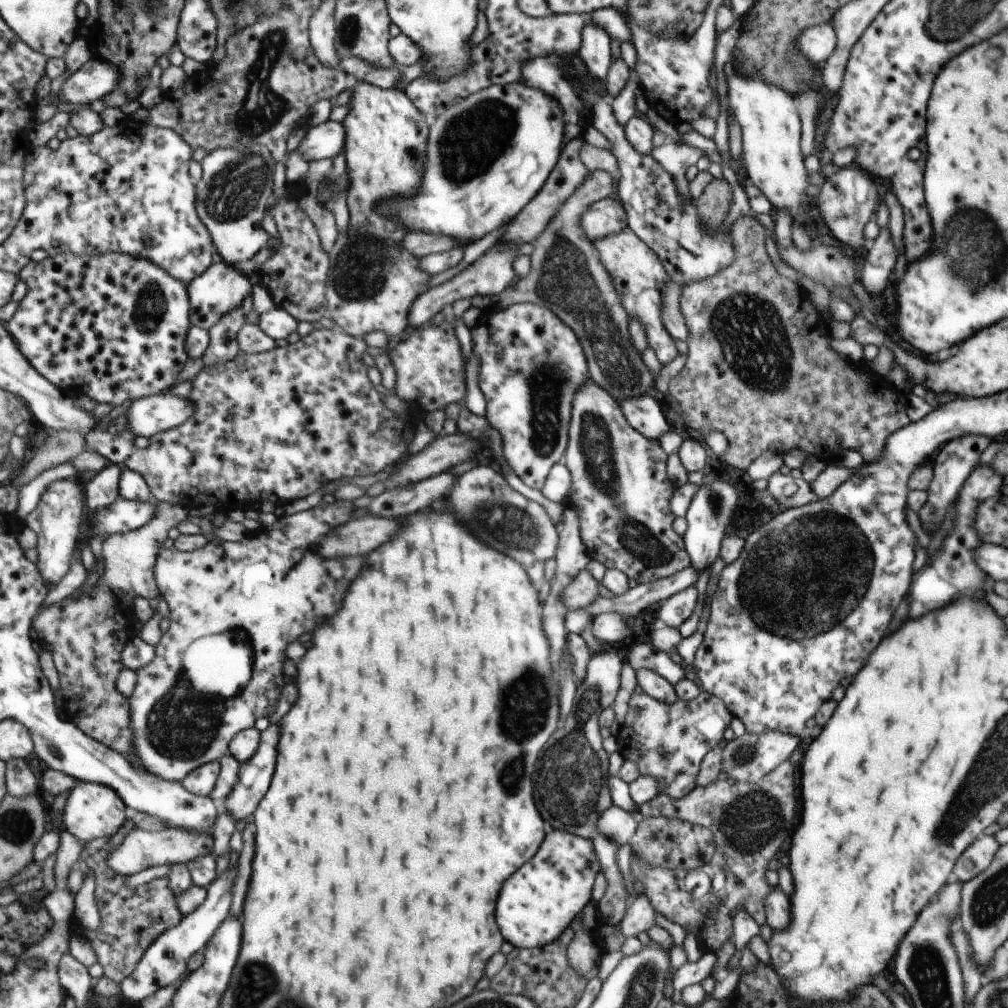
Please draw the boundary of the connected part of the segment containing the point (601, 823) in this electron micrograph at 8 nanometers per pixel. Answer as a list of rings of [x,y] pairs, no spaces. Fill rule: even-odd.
[[[613,804],[598,818],[596,834],[602,834],[614,840],[618,846],[623,846],[629,842],[638,828],[638,820],[634,819],[633,815],[630,810]]]

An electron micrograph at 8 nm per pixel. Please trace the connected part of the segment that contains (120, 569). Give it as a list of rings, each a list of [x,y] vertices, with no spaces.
[[[162,502],[160,504],[160,512],[158,512],[158,516],[156,516],[156,520],[154,522],[150,522],[148,526],[144,526],[137,531],[128,531],[126,533],[114,534],[109,536],[103,543],[103,556],[105,558],[105,572],[104,575],[101,576],[99,584],[95,585],[92,588],[91,593],[79,594],[78,598],[67,597],[62,601],[59,605],[54,603],[52,606],[48,606],[40,614],[34,621],[33,627],[35,628],[36,634],[40,634],[42,639],[44,639],[50,646],[52,646],[52,653],[55,664],[57,666],[57,670],[60,674],[61,680],[61,688],[64,694],[64,701],[67,703],[69,700],[84,700],[84,698],[88,698],[88,712],[74,712],[74,716],[69,718],[68,720],[72,720],[72,722],[76,723],[82,730],[86,730],[92,738],[98,738],[100,742],[104,742],[104,744],[108,744],[108,746],[114,746],[114,750],[116,752],[120,752],[120,754],[124,754],[136,768],[140,768],[140,770],[146,770],[146,772],[152,772],[152,770],[148,770],[142,762],[140,762],[140,758],[138,758],[138,754],[136,754],[136,732],[133,726],[133,718],[132,718],[132,704],[131,697],[126,696],[120,688],[118,688],[118,680],[120,680],[120,676],[122,676],[122,672],[126,670],[125,664],[125,650],[130,641],[133,641],[140,634],[140,628],[138,628],[138,619],[133,612],[134,604],[136,604],[136,600],[138,598],[147,598],[152,600],[152,598],[160,598],[162,596],[160,586],[157,580],[157,562],[160,557],[160,552],[162,548],[164,548],[164,542],[168,540],[170,534],[170,530],[172,528],[179,527],[182,524],[182,521],[186,522],[186,520],[190,519],[190,509],[185,506],[178,504],[168,504],[168,502]]]

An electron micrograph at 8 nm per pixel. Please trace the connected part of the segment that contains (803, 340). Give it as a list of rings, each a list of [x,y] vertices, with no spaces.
[[[746,216],[738,217],[731,224],[730,236],[732,236],[734,252],[736,252],[734,262],[728,268],[720,270],[716,276],[682,286],[680,308],[684,320],[686,320],[686,326],[688,326],[688,340],[685,340],[688,344],[688,358],[680,372],[671,378],[669,392],[680,404],[680,412],[682,412],[682,418],[684,418],[689,431],[698,431],[702,435],[708,434],[712,430],[722,432],[730,445],[726,462],[733,468],[740,470],[747,470],[764,450],[775,450],[776,453],[784,455],[791,449],[798,449],[803,451],[806,457],[814,456],[816,448],[818,450],[836,450],[836,452],[852,450],[859,453],[865,462],[880,460],[882,450],[885,449],[890,434],[896,433],[897,430],[904,428],[910,422],[908,416],[906,416],[904,394],[898,392],[898,390],[888,390],[888,388],[892,388],[892,384],[871,368],[870,361],[854,361],[854,358],[848,358],[846,354],[842,354],[842,350],[838,350],[838,346],[834,346],[836,339],[830,338],[829,327],[823,323],[821,314],[809,299],[804,288],[794,280],[778,274],[774,264],[770,262],[768,252],[766,252],[766,230],[758,219],[752,220],[752,217]]]

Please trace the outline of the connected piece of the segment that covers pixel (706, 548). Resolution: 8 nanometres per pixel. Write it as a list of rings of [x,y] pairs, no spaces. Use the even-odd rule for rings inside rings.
[[[708,473],[705,482],[695,489],[692,493],[689,507],[685,512],[688,528],[683,535],[686,550],[689,550],[689,557],[692,558],[690,566],[698,570],[700,576],[706,570],[712,568],[716,558],[719,556],[722,540],[726,536],[730,516],[738,502],[738,492],[736,486],[732,486],[729,482],[713,477],[713,473]]]

